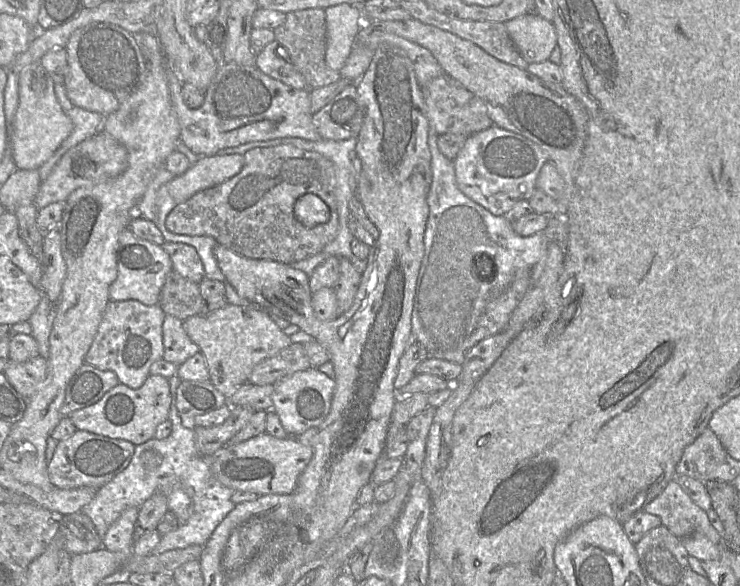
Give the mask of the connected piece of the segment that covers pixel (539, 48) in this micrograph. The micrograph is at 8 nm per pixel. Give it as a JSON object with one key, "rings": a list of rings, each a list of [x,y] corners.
{"rings":[[[530,12],[504,23],[525,61],[530,64],[549,59],[557,45],[556,29],[551,21]]]}

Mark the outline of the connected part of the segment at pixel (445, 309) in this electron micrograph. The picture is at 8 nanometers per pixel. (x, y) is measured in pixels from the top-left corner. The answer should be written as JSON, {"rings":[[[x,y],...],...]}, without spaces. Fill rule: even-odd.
{"rings":[[[429,129],[428,148],[432,181],[427,195],[429,214],[424,232],[424,254],[413,299],[411,333],[412,340],[426,350],[427,357],[461,365],[466,354],[464,342],[476,327],[489,298],[505,290],[520,269],[532,268],[543,256],[550,242],[558,242],[564,246],[567,240],[567,223],[565,216],[549,216],[548,225],[540,232],[530,236],[518,235],[507,216],[493,215],[460,191],[453,161],[446,158],[438,149],[438,136]],[[482,280],[493,282],[493,289],[488,294],[482,293]]]}

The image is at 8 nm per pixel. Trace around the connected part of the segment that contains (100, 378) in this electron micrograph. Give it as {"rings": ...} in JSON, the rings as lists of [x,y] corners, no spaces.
{"rings":[[[86,362],[77,370],[67,385],[61,416],[98,402],[110,389],[119,384],[113,371],[102,371]]]}

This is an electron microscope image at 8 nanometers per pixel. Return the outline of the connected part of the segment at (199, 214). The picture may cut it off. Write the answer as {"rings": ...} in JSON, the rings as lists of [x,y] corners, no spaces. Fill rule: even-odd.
{"rings":[[[290,144],[254,148],[243,156],[244,164],[238,174],[177,204],[166,218],[168,230],[176,234],[210,236],[240,256],[277,261],[287,265],[321,252],[336,237],[339,229],[333,162],[317,152],[306,151]],[[306,194],[319,197],[327,205],[329,208],[327,222],[307,228],[295,218],[294,205],[299,197]]]}

